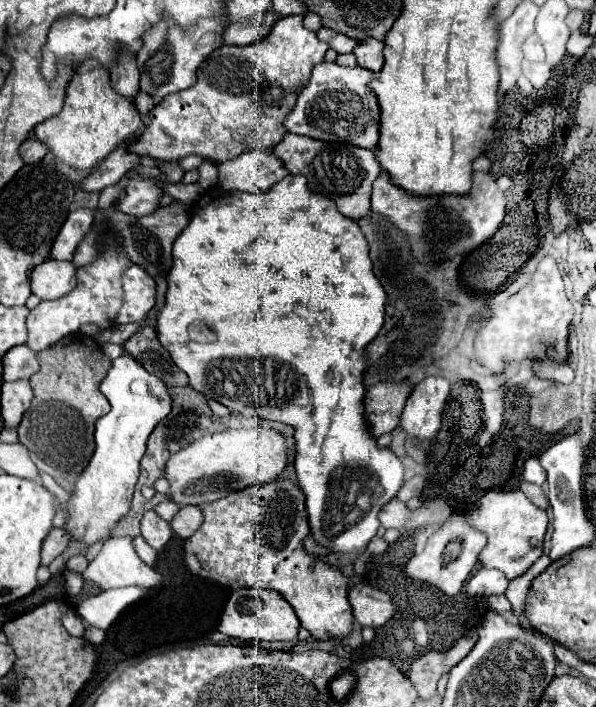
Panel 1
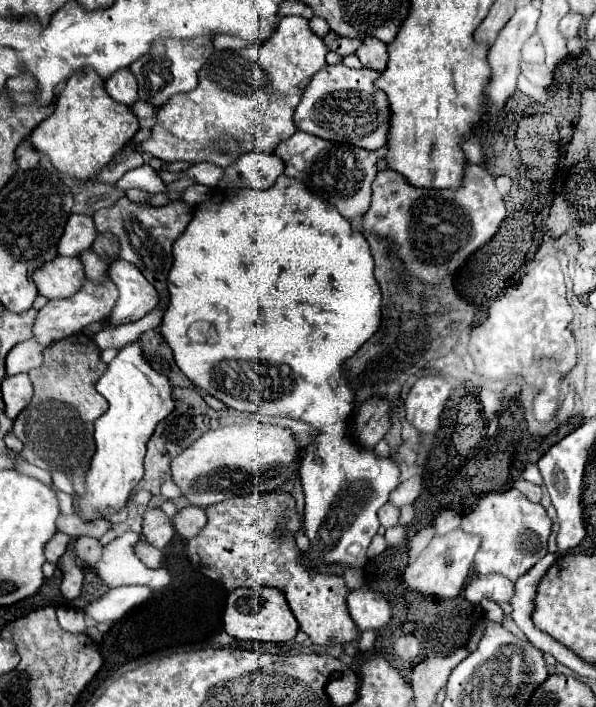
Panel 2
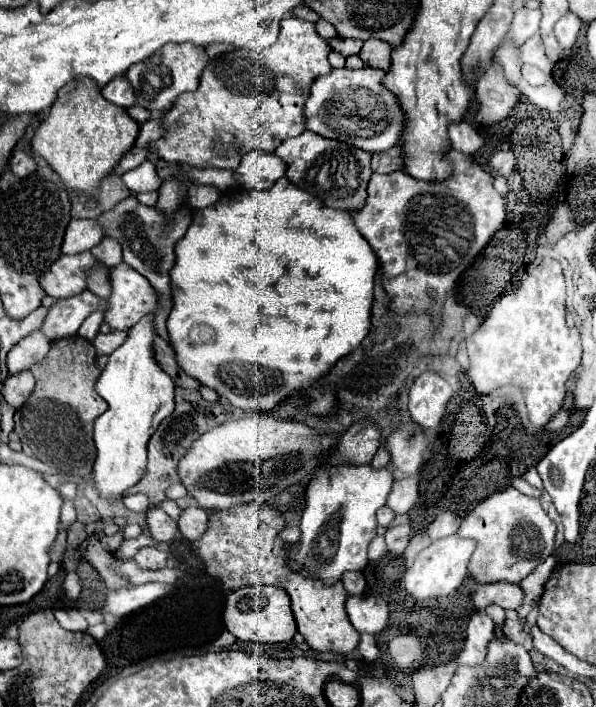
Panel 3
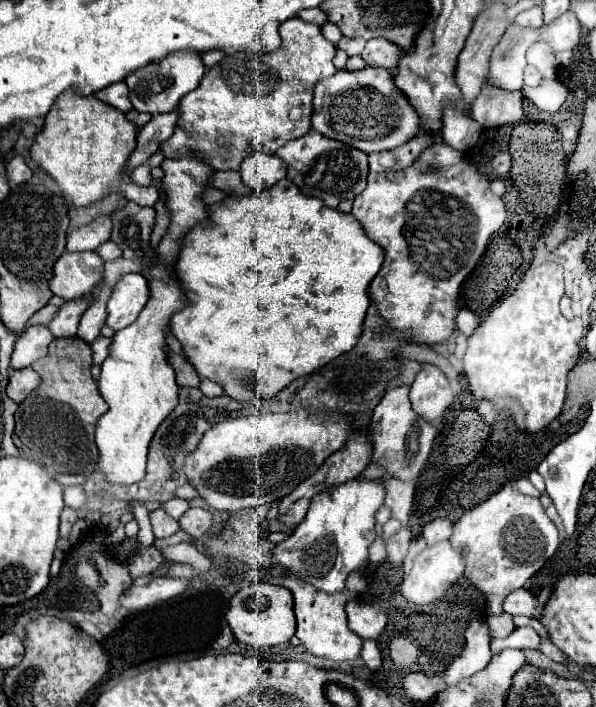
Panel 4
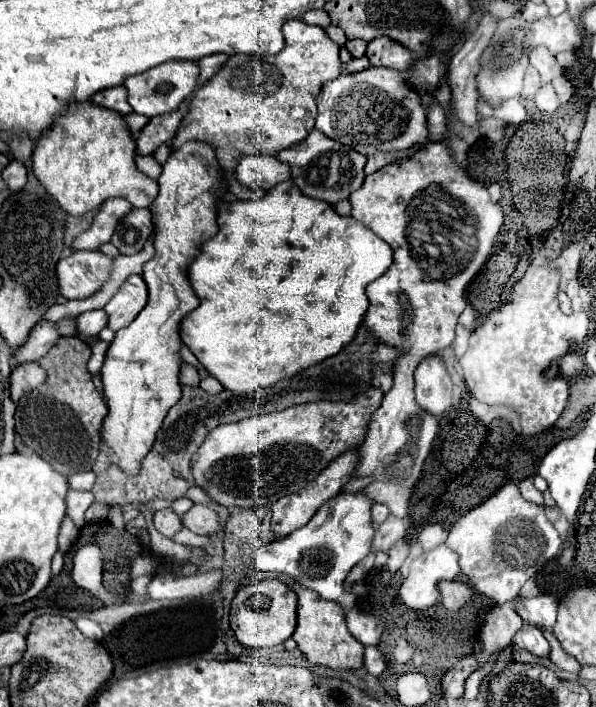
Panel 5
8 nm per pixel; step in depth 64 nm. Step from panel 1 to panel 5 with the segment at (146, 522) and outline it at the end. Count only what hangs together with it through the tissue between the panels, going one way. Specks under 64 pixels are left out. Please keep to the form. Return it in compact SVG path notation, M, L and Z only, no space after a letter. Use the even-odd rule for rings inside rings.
M164 508L164 510L154 512L152 522L154 522L154 528L156 528L162 536L166 536L166 538L172 538L172 536L182 528L180 518L178 518L170 508Z

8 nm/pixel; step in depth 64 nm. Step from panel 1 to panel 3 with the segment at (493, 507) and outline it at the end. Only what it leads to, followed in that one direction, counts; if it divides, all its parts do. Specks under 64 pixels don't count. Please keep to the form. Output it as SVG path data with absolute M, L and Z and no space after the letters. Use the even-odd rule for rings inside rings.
M508 486L502 492L490 494L472 512L462 518L458 534L462 538L474 538L478 542L468 572L474 582L488 584L506 580L518 584L528 576L548 554L554 552L556 526L540 506L540 500L524 496L516 488Z

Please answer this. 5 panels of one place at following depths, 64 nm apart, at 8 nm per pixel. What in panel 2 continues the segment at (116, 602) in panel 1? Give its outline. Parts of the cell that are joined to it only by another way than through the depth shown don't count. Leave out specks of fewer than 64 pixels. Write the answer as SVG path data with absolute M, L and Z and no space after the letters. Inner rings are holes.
M120 586L108 590L98 600L90 602L82 612L94 622L116 622L134 606L140 606L152 596L152 590L146 586Z

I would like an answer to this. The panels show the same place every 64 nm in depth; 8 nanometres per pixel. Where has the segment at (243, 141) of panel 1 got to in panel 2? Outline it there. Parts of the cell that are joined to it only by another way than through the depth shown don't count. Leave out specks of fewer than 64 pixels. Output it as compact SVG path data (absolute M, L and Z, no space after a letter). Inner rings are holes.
M286 16L286 18L282 18L280 24L276 26L276 32L274 32L266 42L262 42L262 44L248 46L248 48L240 48L240 50L220 50L220 52L214 52L214 54L208 58L208 62L202 66L202 70L198 72L198 74L206 74L206 76L202 76L202 78L198 80L198 86L196 86L194 90L190 90L190 92L174 94L164 106L158 108L158 112L156 112L156 122L154 122L154 126L152 126L150 138L148 138L146 142L138 144L136 150L148 152L148 154L152 154L154 158L160 158L162 162L174 162L168 164L166 170L169 172L181 172L187 170L191 166L188 162L194 162L194 164L196 164L196 162L212 162L212 164L216 164L216 166L220 166L220 168L226 168L226 166L230 166L232 162L236 162L236 160L238 160L242 154L246 154L246 152L252 152L252 150L274 152L274 148L280 144L282 138L288 138L288 136L294 134L296 128L294 128L294 122L292 122L292 112L294 112L294 108L298 106L298 102L300 102L300 98L302 98L302 92L304 92L308 80L310 80L320 68L326 66L326 60L324 60L326 52L328 52L326 44L322 42L320 36L316 36L316 34L308 28L308 20L302 18L302 16Z

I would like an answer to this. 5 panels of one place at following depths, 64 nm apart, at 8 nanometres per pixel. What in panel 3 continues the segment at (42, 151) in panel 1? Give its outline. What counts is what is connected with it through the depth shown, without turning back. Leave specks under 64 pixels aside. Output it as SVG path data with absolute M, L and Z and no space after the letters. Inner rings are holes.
M16 148L14 154L12 154L12 158L10 158L10 170L18 178L26 178L28 174L32 174L36 170L36 160L28 152Z

